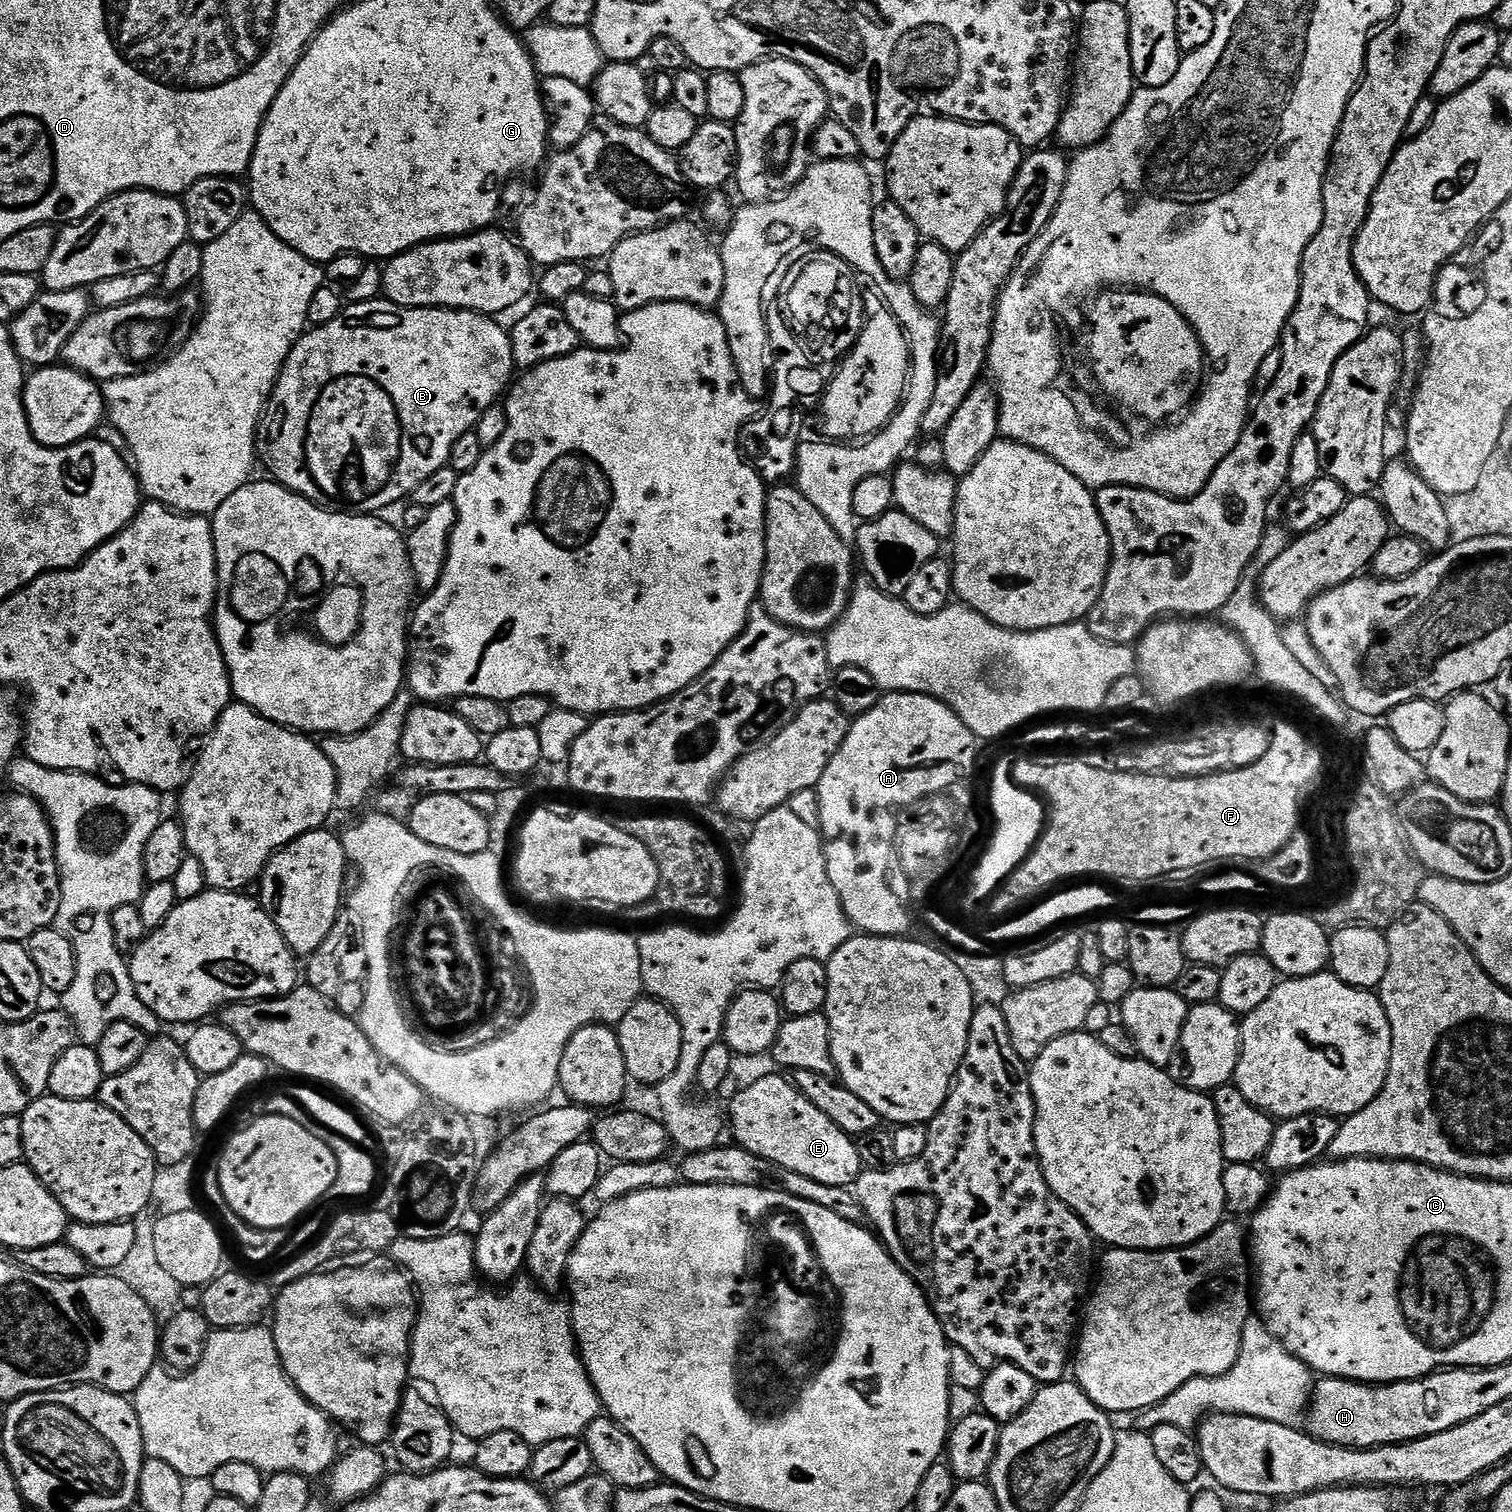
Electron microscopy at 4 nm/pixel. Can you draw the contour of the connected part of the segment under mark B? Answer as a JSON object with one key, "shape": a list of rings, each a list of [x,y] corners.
{"shape":[[[387,298],[367,300],[361,304],[349,303],[344,311],[338,314],[338,318],[334,318],[334,322],[326,322],[305,331],[300,341],[294,346],[294,350],[290,350],[290,354],[280,371],[280,376],[276,380],[272,396],[268,399],[268,407],[260,420],[260,429],[256,432],[256,455],[259,463],[261,465],[268,464],[269,470],[272,471],[270,473],[271,479],[275,483],[282,485],[283,488],[290,489],[291,492],[297,492],[298,495],[304,496],[308,500],[312,500],[312,470],[308,466],[308,454],[302,448],[302,428],[322,430],[314,424],[314,420],[316,420],[316,410],[320,408],[320,402],[324,402],[322,400],[324,382],[284,382],[284,380],[340,380],[340,372],[348,372],[348,376],[376,382],[386,392],[387,400],[396,408],[395,423],[401,426],[400,437],[403,443],[410,448],[414,460],[426,470],[426,478],[430,478],[430,474],[434,474],[434,470],[447,465],[450,458],[450,449],[454,447],[454,442],[458,442],[458,438],[462,438],[462,434],[473,431],[478,418],[482,418],[482,414],[486,414],[486,410],[490,410],[493,404],[497,403],[509,391],[510,385],[513,383],[514,375],[512,376],[512,372],[514,373],[516,363],[512,353],[512,338],[509,329],[507,327],[503,328],[496,320],[499,319],[482,312],[467,312],[465,308],[403,308],[394,302],[390,302]]]}

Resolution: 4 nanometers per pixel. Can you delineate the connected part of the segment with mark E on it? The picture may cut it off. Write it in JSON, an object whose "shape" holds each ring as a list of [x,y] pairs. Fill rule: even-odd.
{"shape":[[[787,1075],[764,1076],[746,1085],[732,1100],[730,1132],[736,1135],[735,1143],[750,1150],[750,1154],[786,1166],[786,1170],[794,1170],[794,1174],[806,1174],[806,1178],[822,1182],[825,1189],[855,1185],[862,1171],[856,1140],[834,1126],[818,1106],[812,1105],[797,1090]]]}

